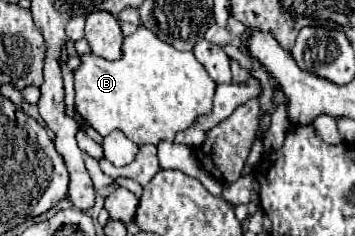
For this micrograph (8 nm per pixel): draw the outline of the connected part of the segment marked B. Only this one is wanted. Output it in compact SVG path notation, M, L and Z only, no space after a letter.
M145 26L123 40L123 56L109 62L93 52L81 54L81 64L75 74L75 108L101 136L109 136L113 130L121 130L137 146L159 144L161 140L175 140L175 134L187 130L197 116L211 112L215 82L209 78L207 70L195 60L193 52L179 52L171 44L159 40Z

